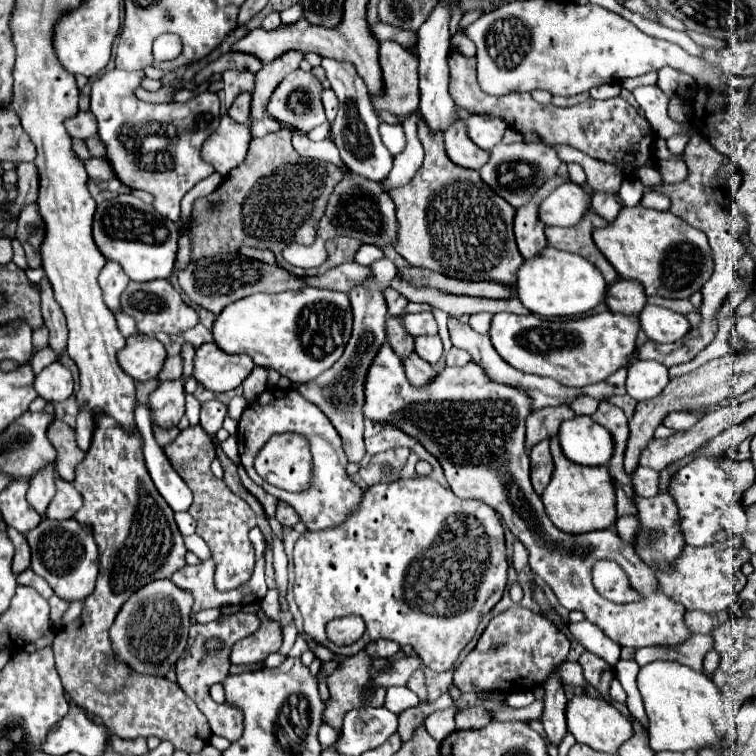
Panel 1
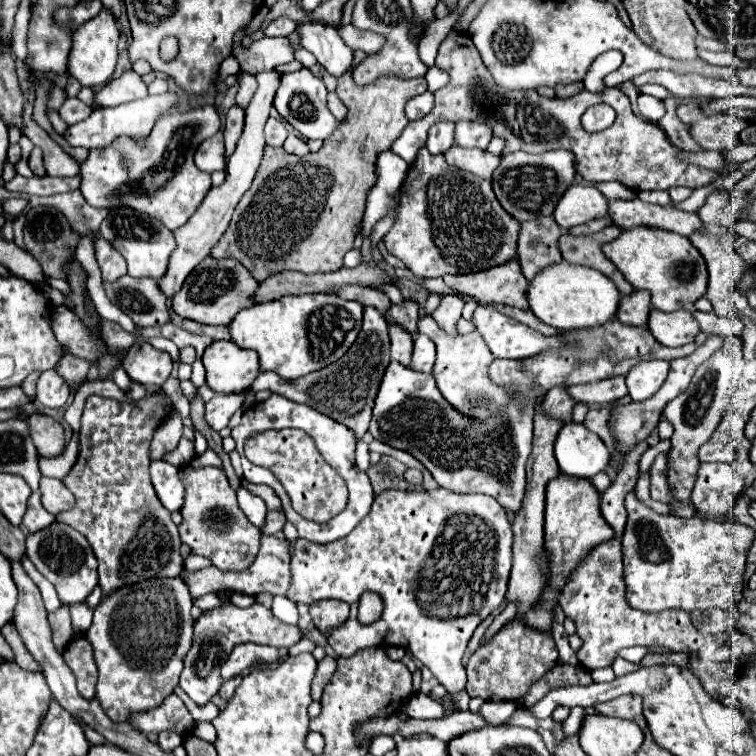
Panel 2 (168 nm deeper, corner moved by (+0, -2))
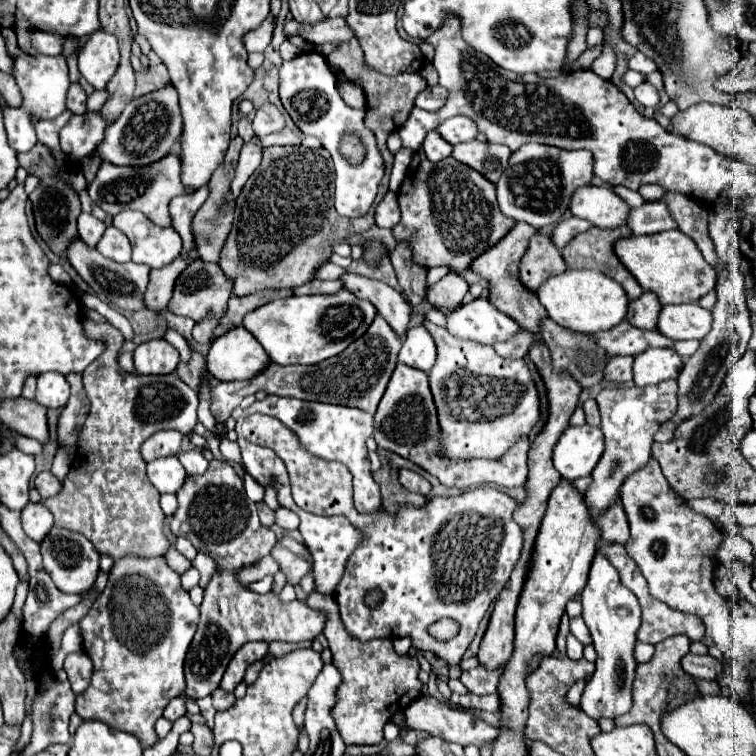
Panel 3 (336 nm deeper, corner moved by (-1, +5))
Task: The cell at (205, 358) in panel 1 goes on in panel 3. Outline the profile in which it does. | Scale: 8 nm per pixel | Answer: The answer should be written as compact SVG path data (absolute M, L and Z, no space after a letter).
M243 326L215 338L207 354L207 372L217 380L249 380L267 364L267 352Z

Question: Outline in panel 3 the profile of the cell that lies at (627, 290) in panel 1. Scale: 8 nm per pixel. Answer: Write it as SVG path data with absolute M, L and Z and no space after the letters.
M643 292L641 298L629 304L627 322L639 326L641 330L657 330L659 310L661 310L659 298L653 292Z

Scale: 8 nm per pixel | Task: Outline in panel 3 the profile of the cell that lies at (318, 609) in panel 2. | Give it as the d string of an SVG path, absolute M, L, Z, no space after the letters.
M311 594L307 604L315 610L327 612L325 638L333 652L333 664L343 676L343 684L337 690L337 706L333 708L333 718L343 736L345 744L379 744L383 740L383 726L393 718L393 714L405 710L415 698L421 696L419 660L411 656L399 656L393 650L391 640L371 640L359 642L347 634L341 622L339 608L333 596Z

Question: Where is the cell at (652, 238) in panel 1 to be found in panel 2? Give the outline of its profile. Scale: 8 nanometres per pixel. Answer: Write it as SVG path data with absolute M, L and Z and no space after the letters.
M654 227L624 229L614 241L602 245L604 255L622 271L634 289L652 293L652 305L660 311L678 311L700 299L708 285L706 261L688 237Z

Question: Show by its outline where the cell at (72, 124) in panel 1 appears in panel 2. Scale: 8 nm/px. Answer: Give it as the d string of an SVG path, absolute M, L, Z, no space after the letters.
M66 99L64 105L60 107L60 117L68 123L68 125L74 125L86 117L90 117L92 113L92 107L84 105L80 99Z

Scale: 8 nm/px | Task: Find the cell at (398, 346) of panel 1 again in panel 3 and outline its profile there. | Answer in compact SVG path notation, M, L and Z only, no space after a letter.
M397 242L395 250L391 254L391 264L395 268L399 286L405 294L407 302L413 308L417 308L427 292L427 266L413 262L411 248L407 242Z

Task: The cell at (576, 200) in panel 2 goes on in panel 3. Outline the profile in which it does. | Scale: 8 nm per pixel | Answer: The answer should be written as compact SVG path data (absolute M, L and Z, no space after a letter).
M587 186L573 194L569 210L597 228L613 230L627 224L629 204L623 202L623 198L619 198L609 186Z

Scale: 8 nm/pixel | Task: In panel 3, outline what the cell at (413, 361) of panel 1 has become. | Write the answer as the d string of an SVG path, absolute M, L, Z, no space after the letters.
M343 274L339 278L343 282L343 288L355 294L357 298L371 300L371 304L377 308L377 312L389 322L389 326L403 338L407 334L407 324L411 316L411 306L401 296L401 292L393 290L385 282L371 280L359 274Z

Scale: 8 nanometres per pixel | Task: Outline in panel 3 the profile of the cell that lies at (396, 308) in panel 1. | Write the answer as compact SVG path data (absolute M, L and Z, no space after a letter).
M311 280L299 288L293 290L293 294L301 296L301 294L335 294L337 290L341 290L341 282L333 280L333 282L323 282L323 280Z

